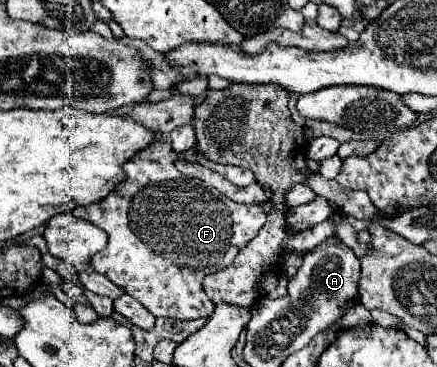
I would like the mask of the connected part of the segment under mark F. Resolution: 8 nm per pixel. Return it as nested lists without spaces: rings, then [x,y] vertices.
[[[169,138],[153,142],[151,148],[137,152],[131,160],[127,160],[127,164],[123,164],[125,180],[119,182],[109,196],[91,206],[79,206],[73,210],[73,214],[99,226],[109,236],[109,248],[97,252],[91,258],[91,266],[139,300],[153,316],[169,316],[179,320],[209,318],[215,304],[203,292],[203,278],[233,264],[239,250],[245,248],[263,228],[265,212],[261,206],[237,204],[215,188],[209,188],[195,178],[181,176],[173,166],[177,158],[179,154],[175,154],[171,148]]]

